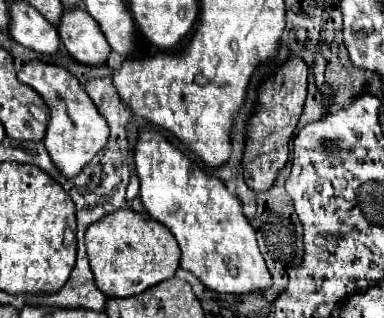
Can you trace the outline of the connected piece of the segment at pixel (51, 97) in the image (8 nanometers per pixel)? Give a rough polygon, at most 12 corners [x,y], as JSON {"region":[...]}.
{"region":[[61,65],[17,79],[49,107],[45,147],[65,177],[103,149],[109,125]]}

